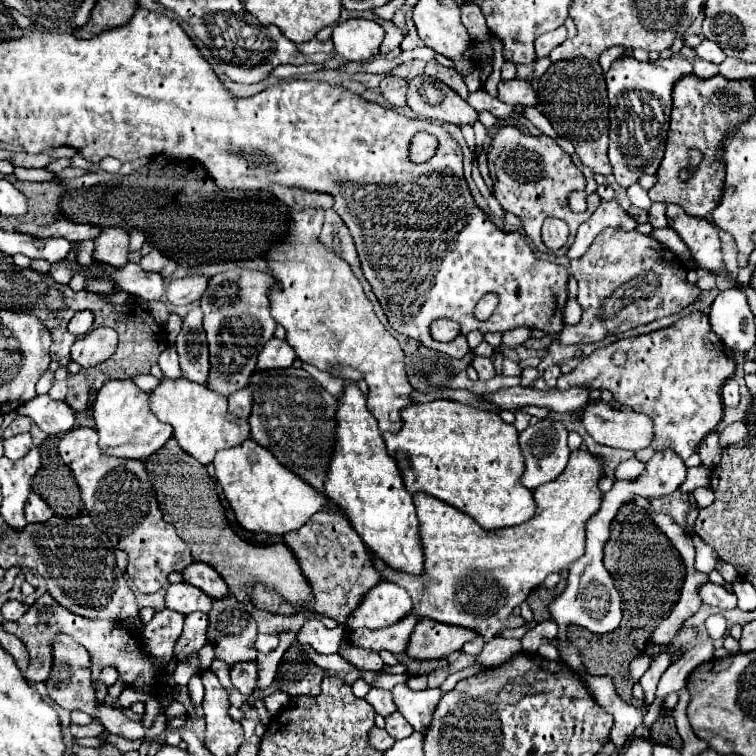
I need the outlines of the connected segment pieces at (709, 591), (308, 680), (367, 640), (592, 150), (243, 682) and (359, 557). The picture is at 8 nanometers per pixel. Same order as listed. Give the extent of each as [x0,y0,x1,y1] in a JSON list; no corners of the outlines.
[[698,582,736,610],[274,644,326,696],[352,612,418,654],[536,58,612,176],[230,662,258,694],[284,512,380,626]]

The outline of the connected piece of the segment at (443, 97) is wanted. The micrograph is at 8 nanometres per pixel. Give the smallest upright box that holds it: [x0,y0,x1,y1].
[408,76,478,126]

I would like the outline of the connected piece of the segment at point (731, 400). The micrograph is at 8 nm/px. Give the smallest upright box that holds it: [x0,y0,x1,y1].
[722,378,740,408]

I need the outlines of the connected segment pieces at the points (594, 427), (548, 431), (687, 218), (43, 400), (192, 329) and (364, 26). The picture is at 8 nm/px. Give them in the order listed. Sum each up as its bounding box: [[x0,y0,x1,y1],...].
[[582,398,654,452],[520,418,570,490],[666,204,726,276],[16,396,74,436],[176,306,210,384],[332,18,384,62]]

